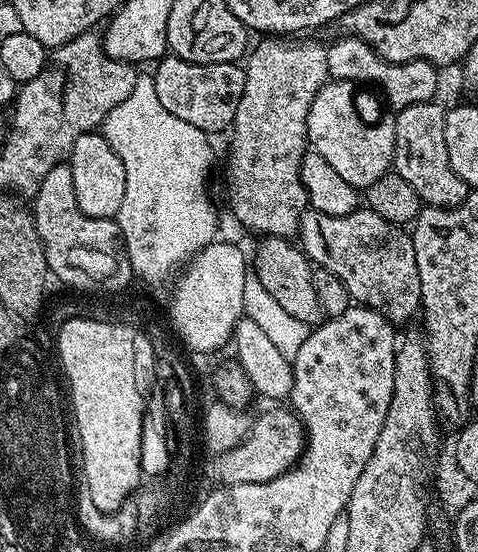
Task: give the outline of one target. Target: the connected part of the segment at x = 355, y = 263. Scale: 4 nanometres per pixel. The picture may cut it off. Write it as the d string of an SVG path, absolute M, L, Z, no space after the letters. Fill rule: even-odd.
M308 209L300 219L298 246L316 267L330 269L330 273L334 273L334 277L346 285L349 300L382 313L393 325L408 323L415 315L417 318L421 310L418 261L411 234L403 226L386 221L386 217L378 217L378 213L367 209L355 211L346 217L330 217Z

